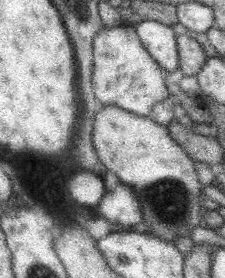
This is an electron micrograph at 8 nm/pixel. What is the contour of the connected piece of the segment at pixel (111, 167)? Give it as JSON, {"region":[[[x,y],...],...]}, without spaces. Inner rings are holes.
{"region":[[[101,105],[94,121],[92,139],[97,156],[105,170],[116,173],[119,181],[130,187],[138,197],[138,202],[142,205],[143,230],[164,241],[175,243],[176,237],[188,237],[190,231],[202,223],[200,203],[204,185],[198,180],[195,161],[172,138],[168,127],[159,125],[147,117],[133,115],[120,107]]]}

